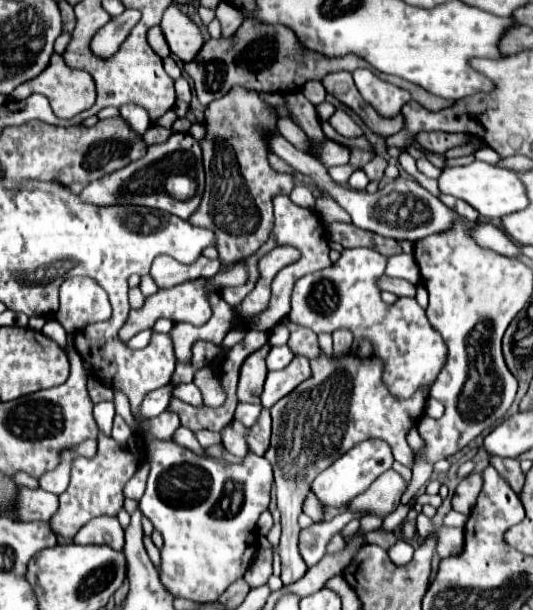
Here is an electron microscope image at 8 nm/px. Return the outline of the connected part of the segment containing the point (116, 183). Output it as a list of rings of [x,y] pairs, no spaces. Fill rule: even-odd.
[[[174,132],[168,142],[164,144],[154,144],[148,146],[146,158],[140,158],[132,164],[128,164],[122,170],[116,170],[100,180],[90,182],[82,192],[80,200],[92,206],[114,206],[114,204],[134,204],[134,206],[146,206],[146,208],[156,208],[168,214],[174,214],[178,218],[188,220],[200,206],[202,202],[202,180],[200,180],[200,166],[202,166],[202,150],[200,144],[188,134],[188,132]],[[174,174],[184,174],[196,182],[196,194],[190,200],[174,200],[168,196],[164,182],[166,178]]]

